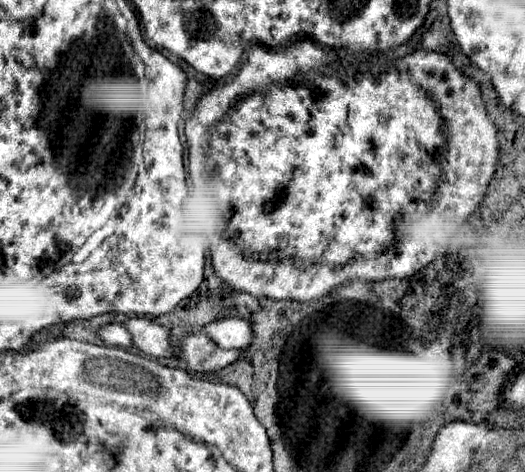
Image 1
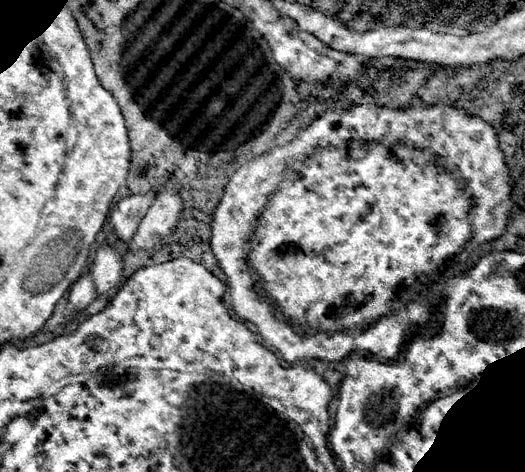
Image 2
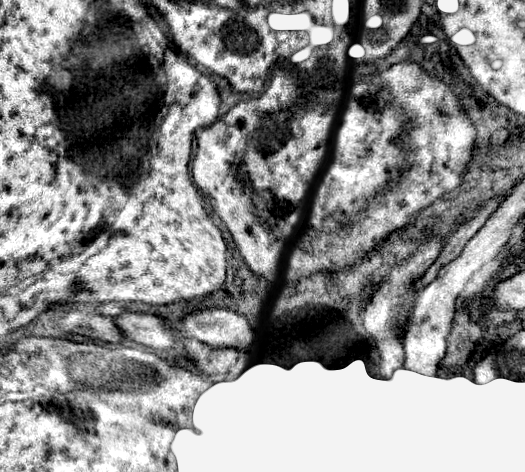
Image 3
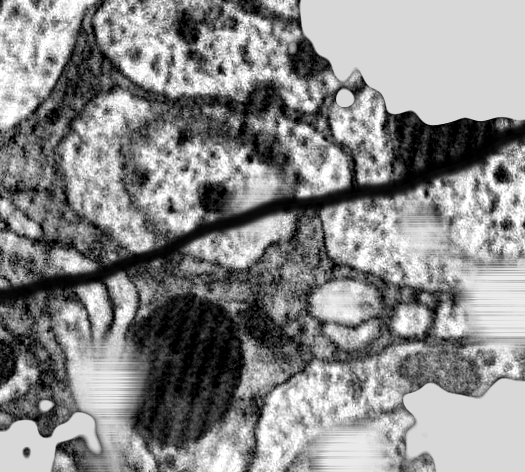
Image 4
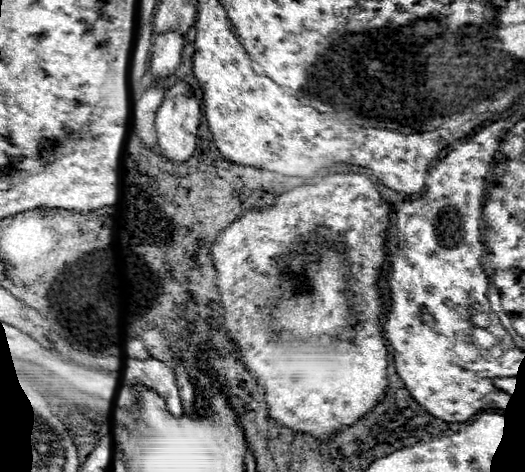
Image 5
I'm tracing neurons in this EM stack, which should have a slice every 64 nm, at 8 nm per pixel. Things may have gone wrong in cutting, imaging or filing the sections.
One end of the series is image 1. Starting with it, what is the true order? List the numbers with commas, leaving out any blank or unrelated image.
1, 2, 3, 4, 5

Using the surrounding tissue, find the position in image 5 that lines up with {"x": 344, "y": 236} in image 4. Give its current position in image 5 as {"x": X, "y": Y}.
{"x": 241, "y": 148}

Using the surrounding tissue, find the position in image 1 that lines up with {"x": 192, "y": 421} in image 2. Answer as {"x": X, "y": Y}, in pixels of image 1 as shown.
{"x": 80, "y": 173}

